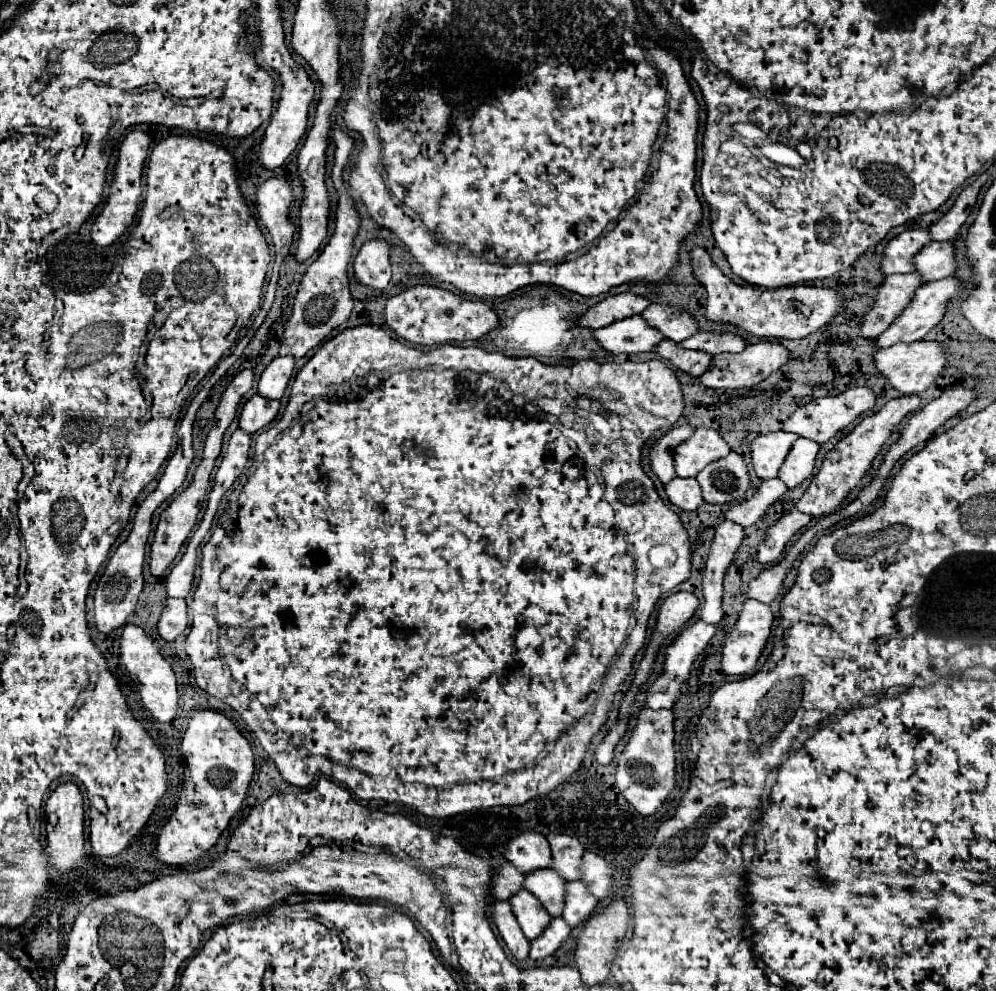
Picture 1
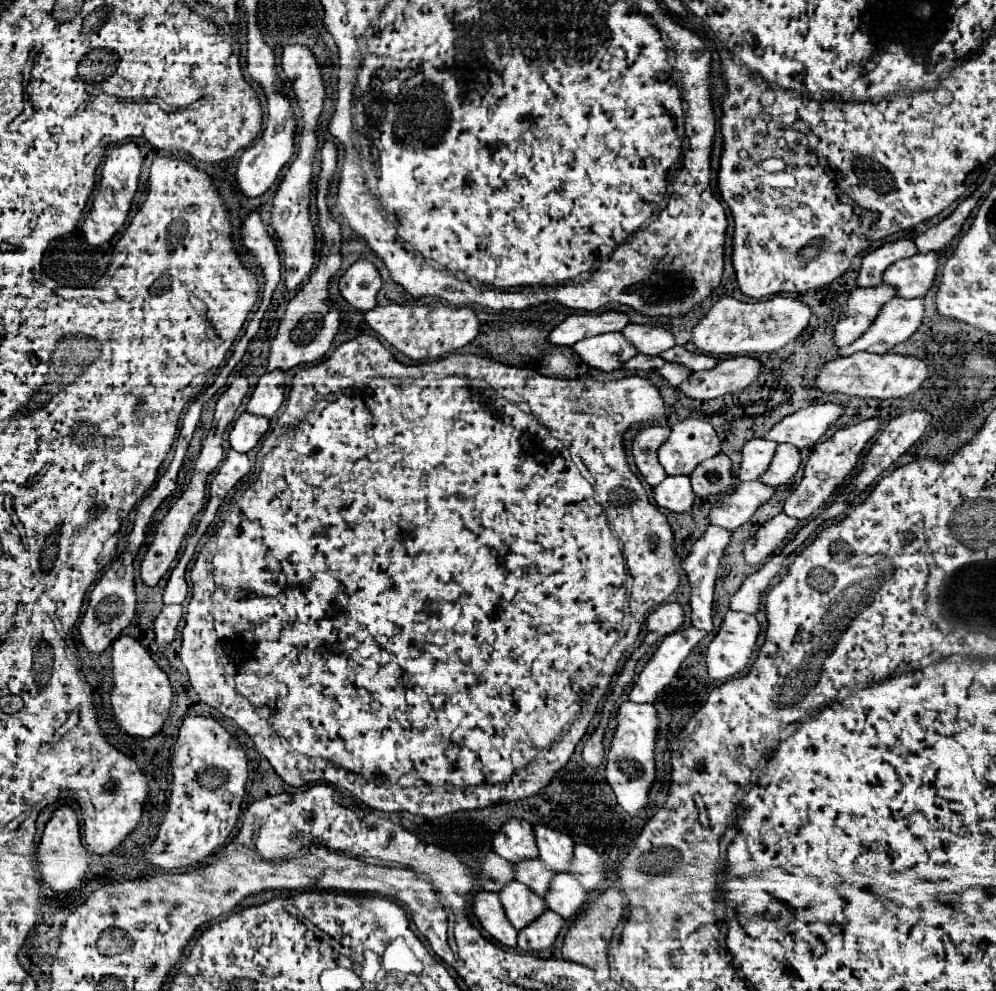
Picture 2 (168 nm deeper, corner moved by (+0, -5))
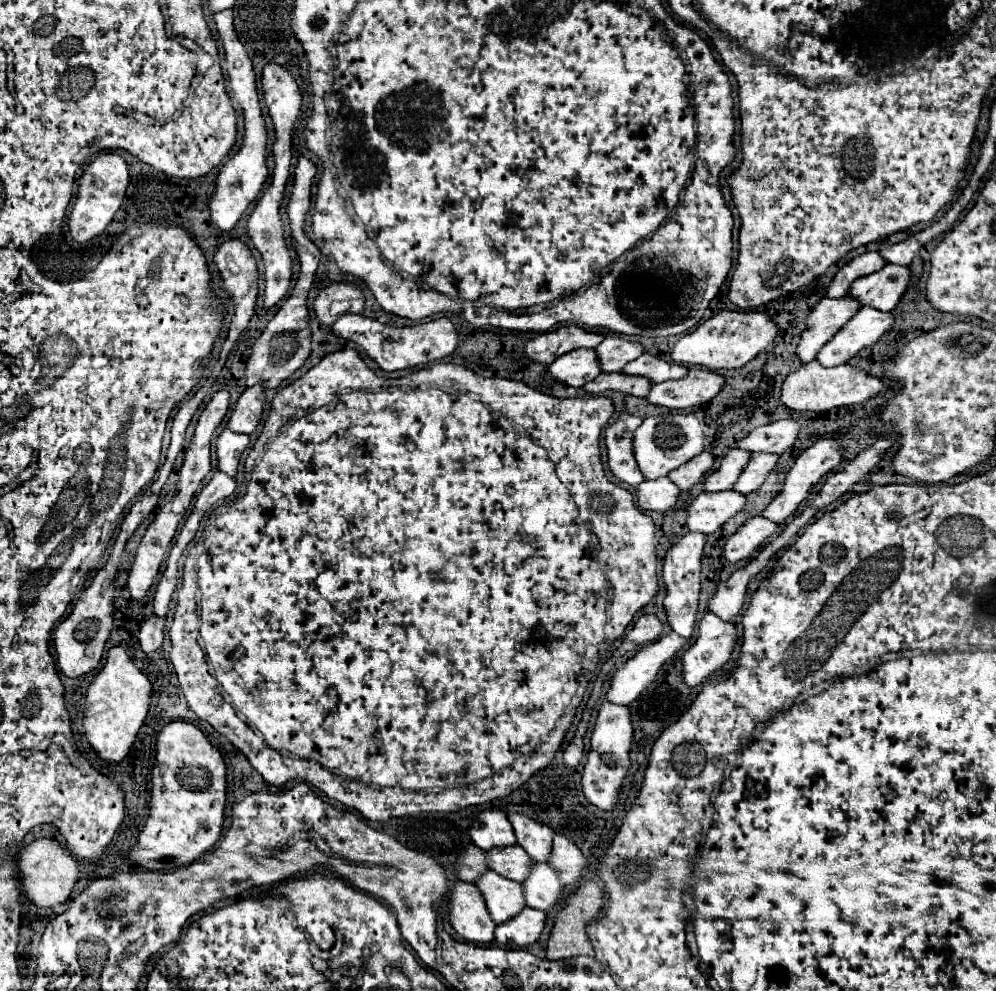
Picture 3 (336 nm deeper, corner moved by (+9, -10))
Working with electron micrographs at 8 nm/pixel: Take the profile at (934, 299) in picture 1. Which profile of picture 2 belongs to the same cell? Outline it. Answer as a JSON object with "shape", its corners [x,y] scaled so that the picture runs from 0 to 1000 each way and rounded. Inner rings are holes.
{"shape":[[[894,302],[882,316],[876,330],[855,348],[843,352],[845,360],[853,360],[861,354],[892,356],[902,346],[912,344],[928,324],[928,302]]]}

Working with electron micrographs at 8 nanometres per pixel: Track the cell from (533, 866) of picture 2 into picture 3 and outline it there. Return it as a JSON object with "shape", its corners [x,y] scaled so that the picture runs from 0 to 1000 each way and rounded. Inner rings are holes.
{"shape":[[[515,852],[513,856],[493,856],[489,860],[489,874],[515,890],[525,890],[533,880],[533,866]]]}

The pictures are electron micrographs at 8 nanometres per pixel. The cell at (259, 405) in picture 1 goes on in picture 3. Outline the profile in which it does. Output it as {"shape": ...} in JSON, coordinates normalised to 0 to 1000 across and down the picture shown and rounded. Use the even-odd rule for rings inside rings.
{"shape":[[[228,432],[220,438],[216,452],[218,452],[218,472],[222,476],[226,476],[228,480],[236,480],[238,476],[238,468],[240,468],[240,460],[242,456],[248,452],[250,448],[250,440],[246,438],[236,438],[230,436]]]}

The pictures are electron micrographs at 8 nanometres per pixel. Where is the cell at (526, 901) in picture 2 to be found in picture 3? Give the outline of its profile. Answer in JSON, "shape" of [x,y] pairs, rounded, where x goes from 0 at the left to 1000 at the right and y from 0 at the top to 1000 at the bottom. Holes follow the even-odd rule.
{"shape":[[[495,878],[485,880],[485,884],[481,884],[481,888],[477,892],[487,906],[489,918],[497,932],[511,928],[527,914],[523,892],[515,890],[511,886],[505,886]]]}

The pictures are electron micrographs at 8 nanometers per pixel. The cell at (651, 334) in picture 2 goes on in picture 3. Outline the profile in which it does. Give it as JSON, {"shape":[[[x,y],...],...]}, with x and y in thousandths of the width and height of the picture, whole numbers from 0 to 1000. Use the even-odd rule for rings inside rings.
{"shape":[[[615,337],[615,339],[609,339],[597,351],[597,355],[603,367],[603,375],[621,375],[630,365],[642,361],[646,351],[640,345],[634,345]]]}

